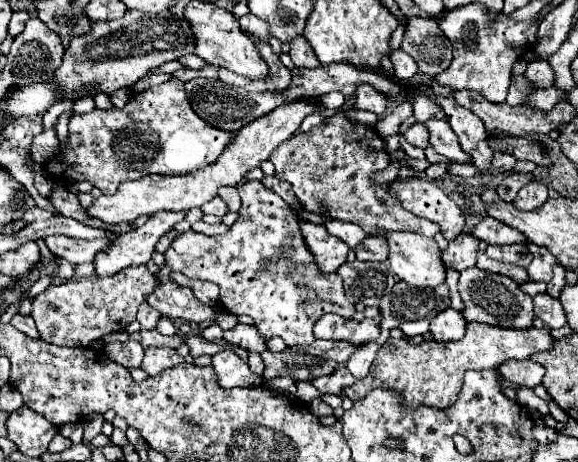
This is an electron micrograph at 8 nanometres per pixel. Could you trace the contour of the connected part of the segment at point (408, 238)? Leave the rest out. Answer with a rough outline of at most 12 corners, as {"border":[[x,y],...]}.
{"border":[[389,231],[389,265],[413,287],[437,287],[435,239]]}

